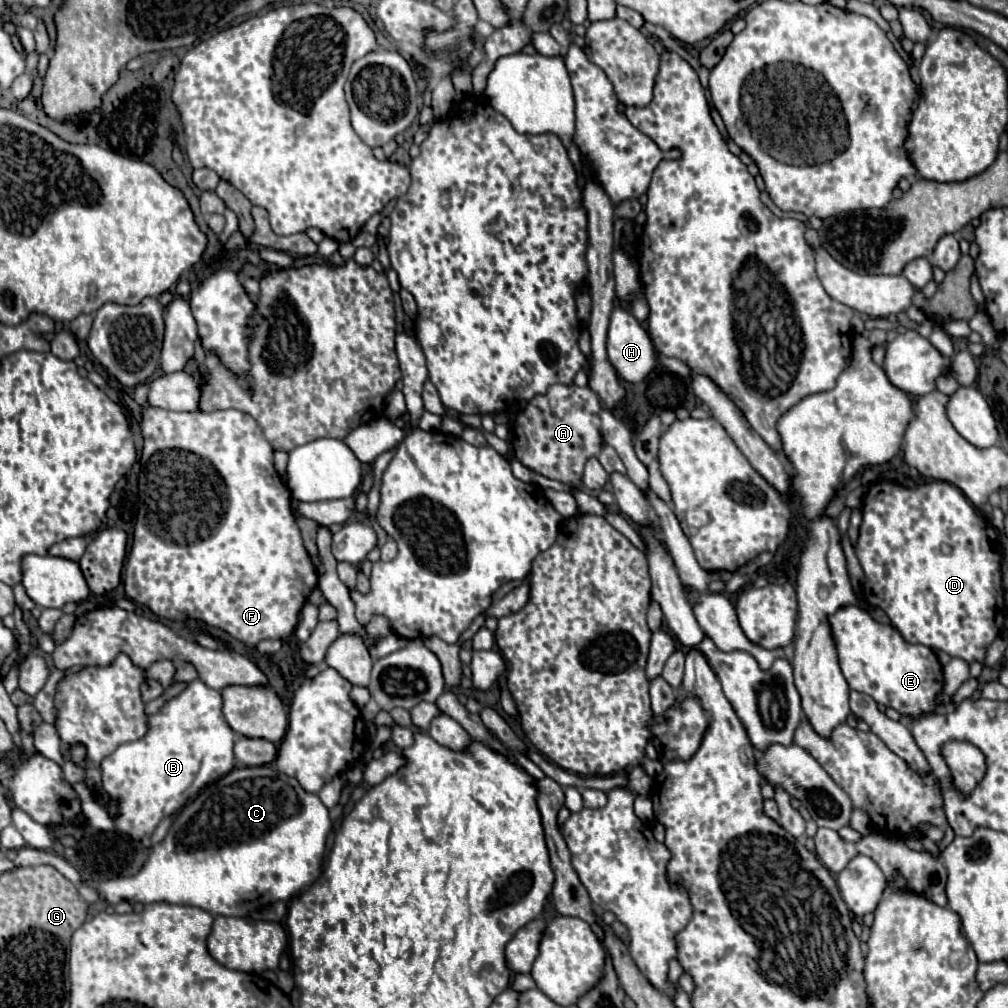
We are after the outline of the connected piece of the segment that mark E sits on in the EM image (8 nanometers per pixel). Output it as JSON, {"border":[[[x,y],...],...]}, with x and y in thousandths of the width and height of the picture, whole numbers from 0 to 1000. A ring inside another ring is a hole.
{"border":[[[849,600],[831,604],[831,608],[823,612],[823,620],[831,642],[833,664],[843,684],[859,688],[869,697],[885,701],[903,713],[929,703],[929,693],[937,682],[937,670],[935,660],[925,644],[899,638],[885,620],[867,616]]]}

